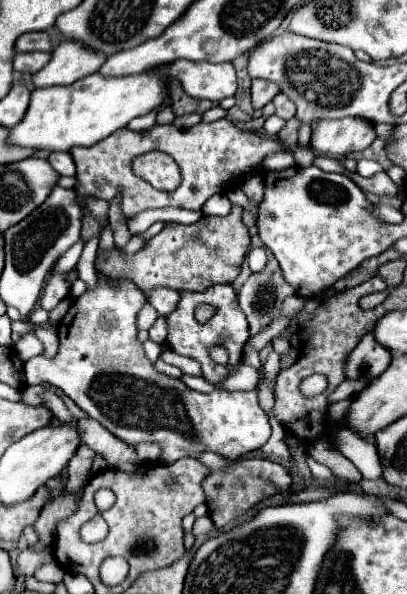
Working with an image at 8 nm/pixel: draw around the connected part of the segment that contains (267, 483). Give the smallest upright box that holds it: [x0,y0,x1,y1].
[203,458,291,528]

